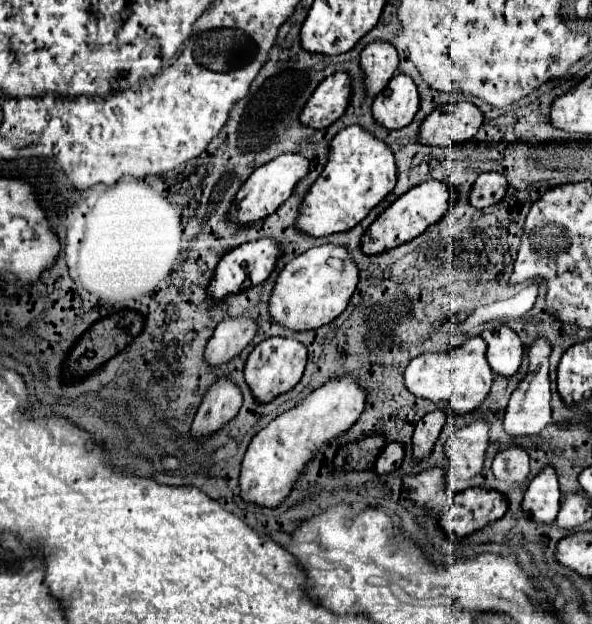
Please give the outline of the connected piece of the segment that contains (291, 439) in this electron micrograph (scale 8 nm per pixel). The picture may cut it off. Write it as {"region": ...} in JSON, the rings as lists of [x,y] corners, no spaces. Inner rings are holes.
{"region":[[[352,374],[338,376],[314,390],[306,400],[260,430],[242,460],[240,468],[240,498],[256,506],[278,508],[284,498],[294,490],[296,480],[304,468],[316,458],[322,446],[342,436],[364,410],[364,390]]]}

